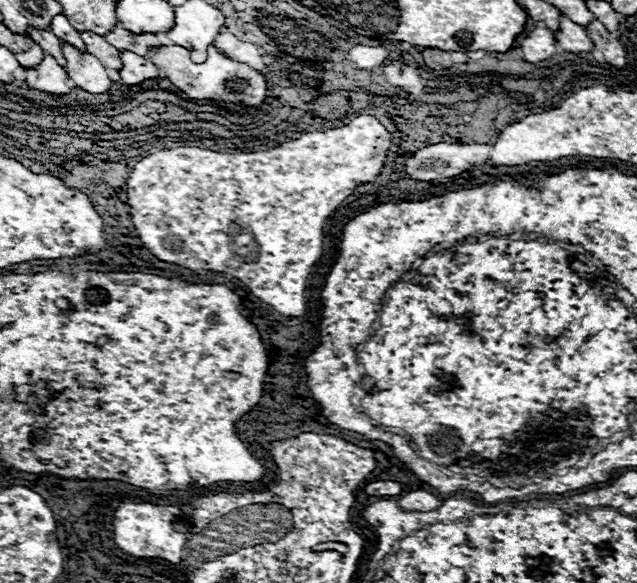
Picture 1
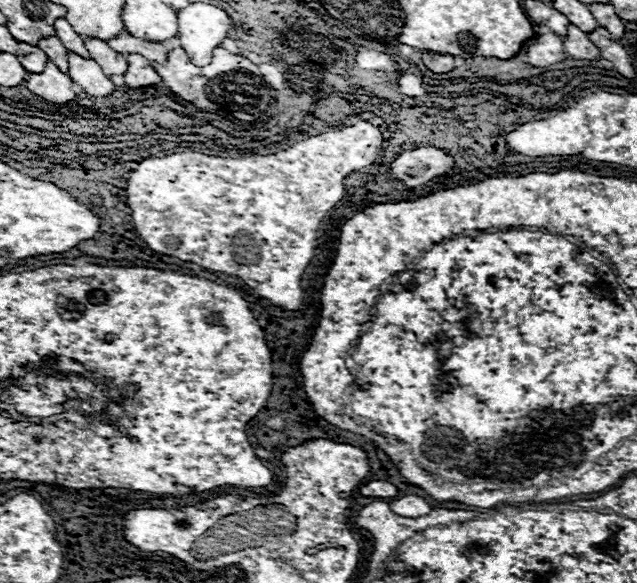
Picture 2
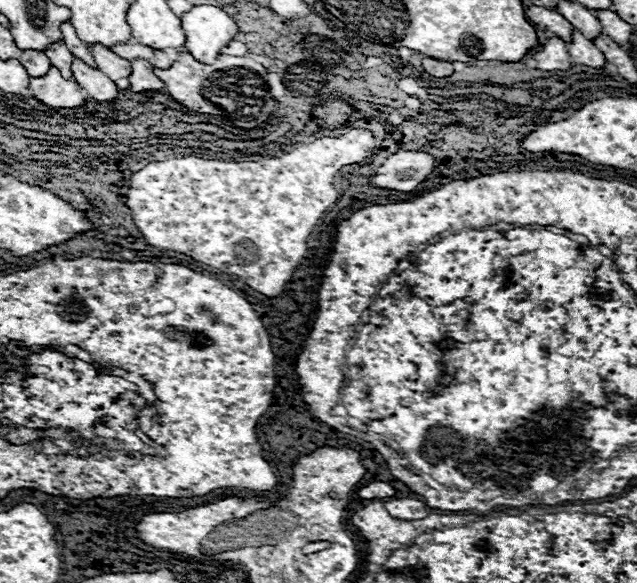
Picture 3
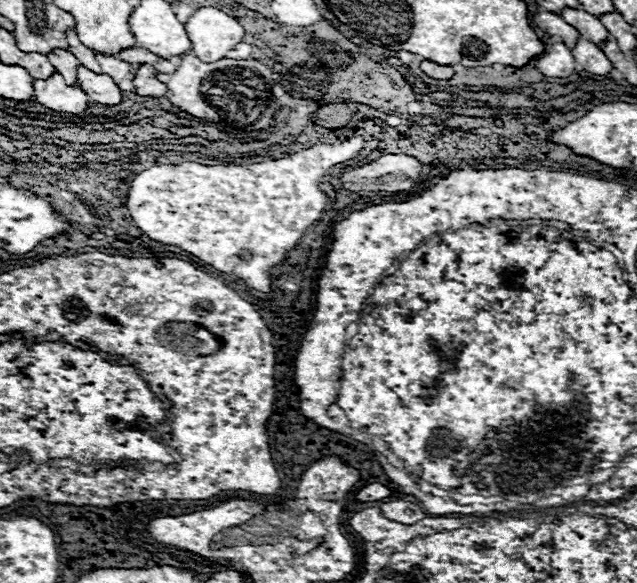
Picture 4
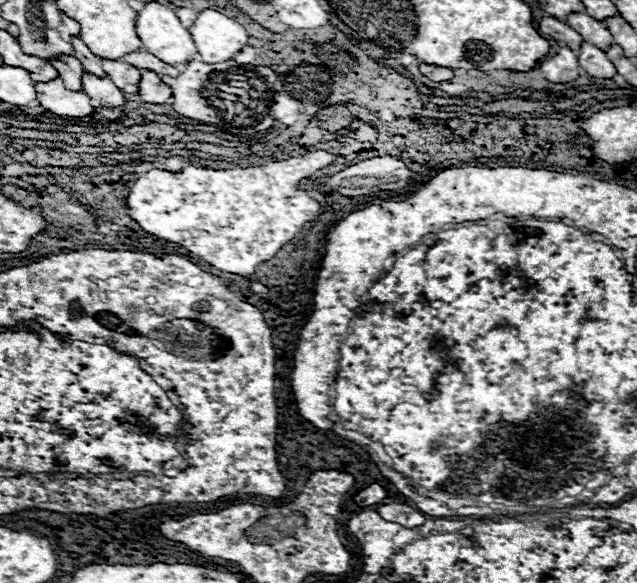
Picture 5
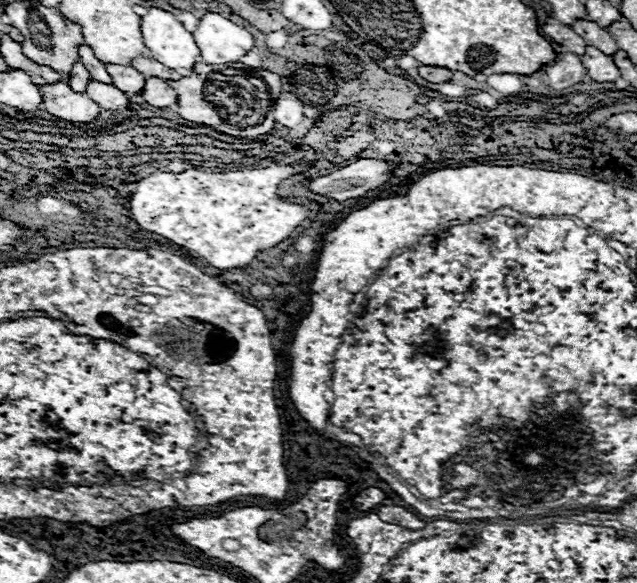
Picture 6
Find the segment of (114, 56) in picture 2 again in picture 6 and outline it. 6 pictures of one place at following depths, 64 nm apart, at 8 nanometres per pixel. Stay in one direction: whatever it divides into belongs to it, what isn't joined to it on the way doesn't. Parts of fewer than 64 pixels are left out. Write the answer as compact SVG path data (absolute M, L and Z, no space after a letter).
M106 64L108 74L114 78L114 86L118 86L118 90L122 90L124 94L136 94L142 92L146 78L134 70L132 66L120 66L120 64Z

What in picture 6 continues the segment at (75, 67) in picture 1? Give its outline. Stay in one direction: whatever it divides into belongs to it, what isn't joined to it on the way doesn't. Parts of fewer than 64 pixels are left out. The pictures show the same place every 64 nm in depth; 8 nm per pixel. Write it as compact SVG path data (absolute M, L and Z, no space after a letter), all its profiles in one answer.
M92 80L86 94L88 98L94 98L94 102L98 102L98 106L102 106L104 110L122 110L130 106L130 100L126 98L126 94L112 84L102 84Z

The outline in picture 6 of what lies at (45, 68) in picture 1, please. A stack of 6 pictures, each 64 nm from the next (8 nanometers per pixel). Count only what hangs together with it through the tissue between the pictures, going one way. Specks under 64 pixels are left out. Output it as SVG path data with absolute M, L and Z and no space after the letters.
M64 82L46 84L40 86L40 90L42 90L42 98L46 98L44 108L56 118L74 124L86 124L86 122L94 122L100 116L102 108L96 102L92 102L86 94L74 92Z

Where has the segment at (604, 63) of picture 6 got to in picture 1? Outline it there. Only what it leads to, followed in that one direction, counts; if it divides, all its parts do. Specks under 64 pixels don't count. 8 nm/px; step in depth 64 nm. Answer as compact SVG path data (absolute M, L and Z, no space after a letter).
M562 16L560 22L560 32L554 32L558 38L558 44L562 46L562 50L578 54L578 52L592 52L594 44L592 40L586 36L586 30L578 24L574 24L572 20L568 20L566 16Z

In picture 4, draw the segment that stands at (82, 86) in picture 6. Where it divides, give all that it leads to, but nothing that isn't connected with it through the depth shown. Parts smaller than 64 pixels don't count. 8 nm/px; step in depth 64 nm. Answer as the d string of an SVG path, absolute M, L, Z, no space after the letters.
M54 50L48 54L50 64L56 68L58 74L62 74L64 82L70 86L76 86L76 68L80 66L80 62L74 58L74 54L70 54L68 50Z

